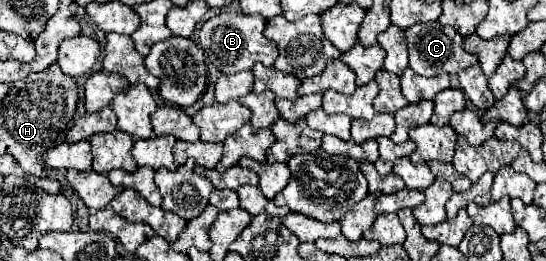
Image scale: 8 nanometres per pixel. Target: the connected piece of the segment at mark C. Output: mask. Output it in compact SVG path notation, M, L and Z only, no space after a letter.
M438 20L410 26L406 30L406 42L408 42L408 54L410 54L410 68L422 76L442 74L442 70L446 74L458 74L458 70L478 62L474 54L462 50L462 36L452 26L442 26Z

